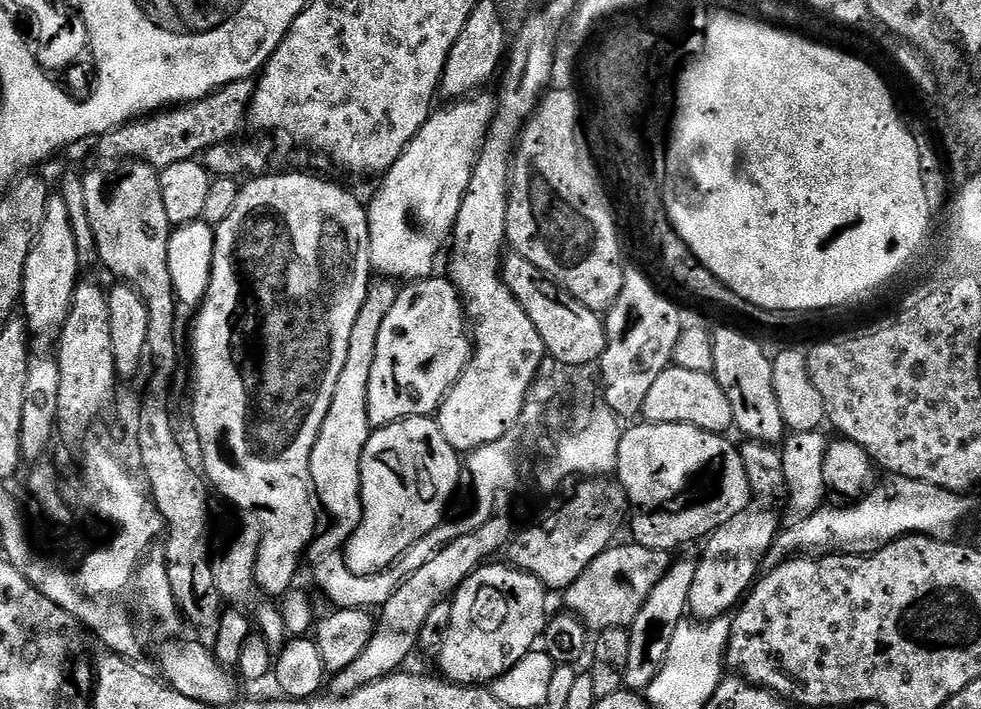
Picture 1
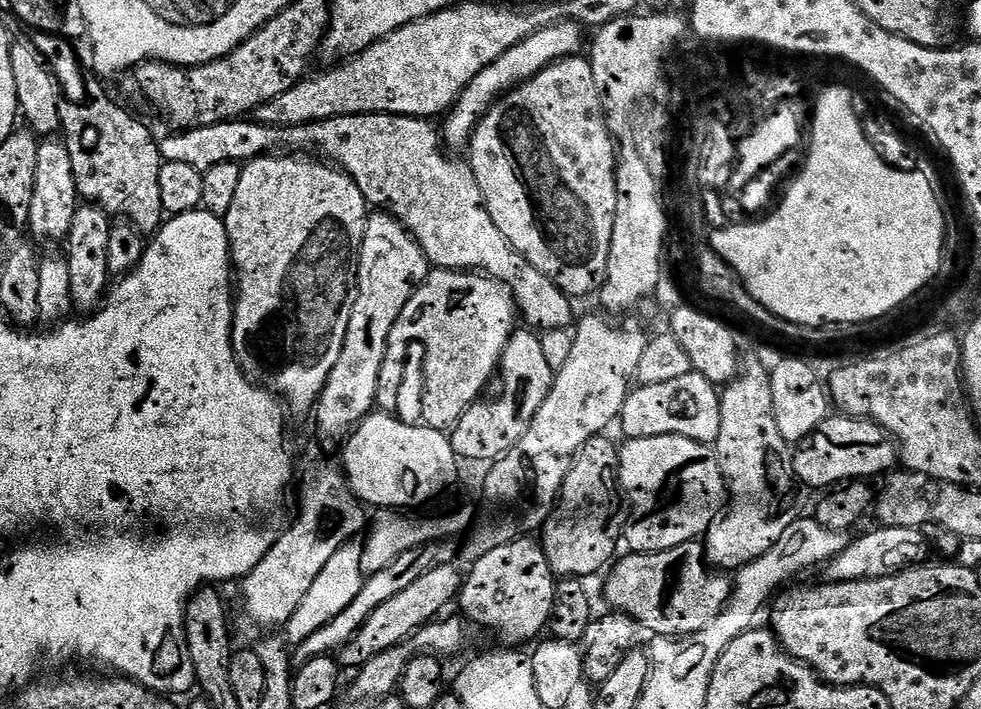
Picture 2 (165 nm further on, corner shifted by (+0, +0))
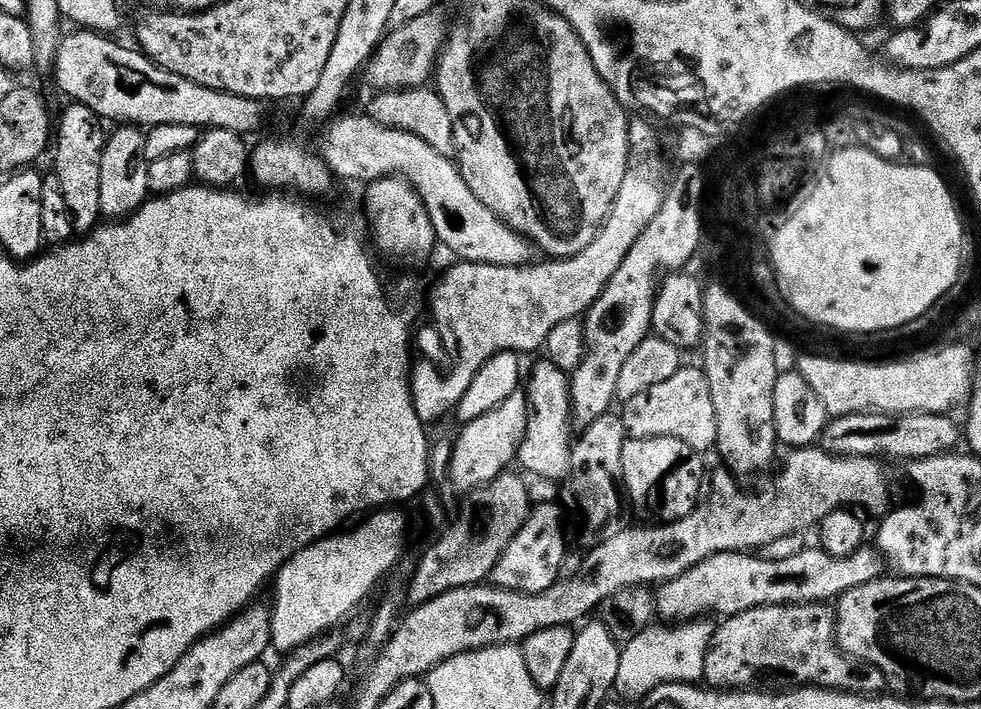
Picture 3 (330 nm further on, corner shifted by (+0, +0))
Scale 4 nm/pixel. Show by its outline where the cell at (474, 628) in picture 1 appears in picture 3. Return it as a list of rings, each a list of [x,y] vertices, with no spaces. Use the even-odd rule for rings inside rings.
[[[537,503],[528,513],[528,520],[514,534],[514,542],[506,546],[502,558],[498,558],[498,566],[494,566],[490,577],[497,588],[514,590],[515,592],[541,592],[550,590],[560,579],[562,562],[570,551],[568,540],[564,537],[564,512],[556,504]]]

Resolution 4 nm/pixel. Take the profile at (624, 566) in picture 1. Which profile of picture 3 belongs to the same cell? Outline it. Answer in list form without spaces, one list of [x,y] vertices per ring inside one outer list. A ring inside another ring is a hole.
[[[813,546],[802,550],[802,554],[794,554],[794,558],[778,558],[777,560],[770,560],[763,555],[751,552],[723,552],[698,562],[698,566],[686,570],[686,574],[659,585],[656,592],[656,611],[659,619],[664,622],[695,622],[707,617],[709,615],[707,612],[717,612],[720,618],[727,618],[762,606],[835,602],[842,594],[881,579],[885,572],[886,561],[872,546],[860,547],[848,557],[832,557],[820,546]]]

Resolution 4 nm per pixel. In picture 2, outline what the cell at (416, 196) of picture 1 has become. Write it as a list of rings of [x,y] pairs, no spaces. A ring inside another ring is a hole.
[[[563,20],[554,26],[546,26],[534,34],[530,34],[530,38],[510,46],[497,60],[490,62],[480,74],[464,87],[464,91],[456,97],[456,103],[443,117],[443,120],[445,119],[444,124],[442,123],[443,143],[449,149],[460,148],[463,144],[465,147],[471,141],[472,134],[476,131],[480,119],[487,114],[488,109],[505,92],[515,88],[517,84],[529,80],[530,77],[537,76],[549,64],[555,64],[557,60],[565,59],[581,51],[580,31],[582,28],[577,21]]]

